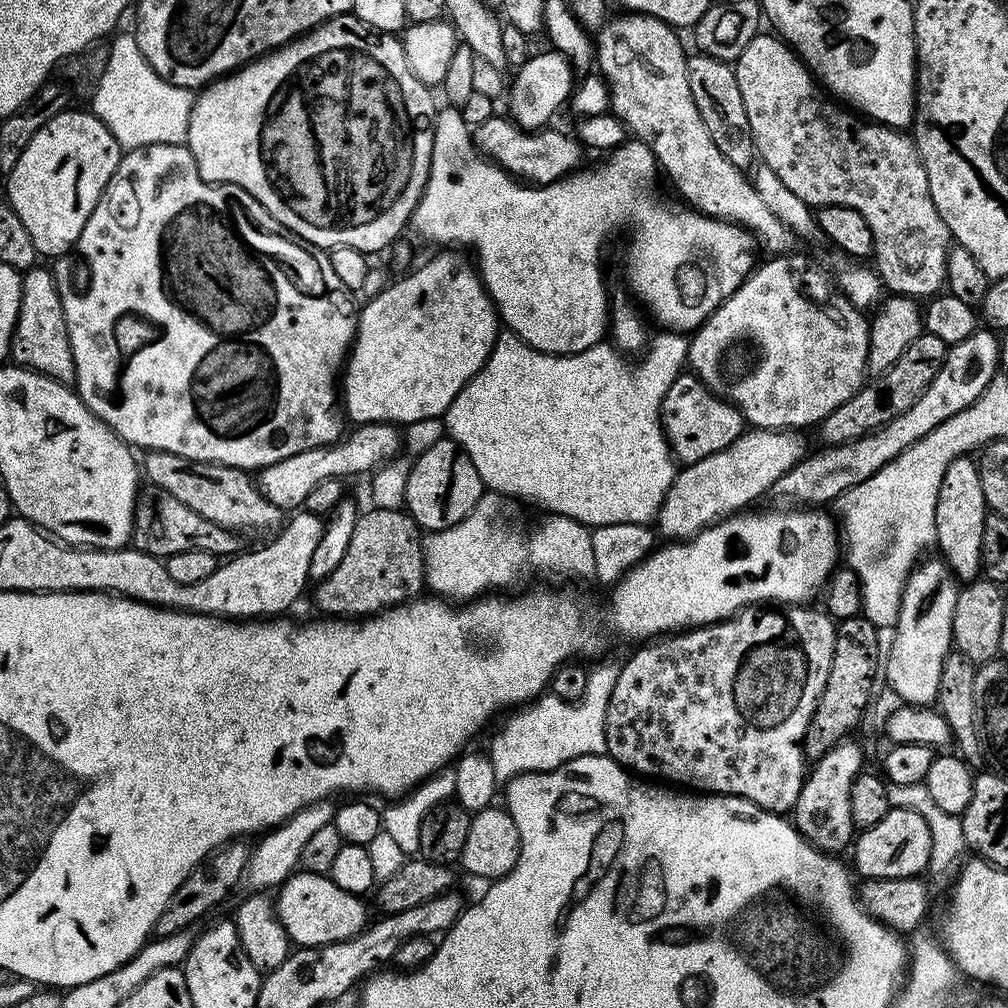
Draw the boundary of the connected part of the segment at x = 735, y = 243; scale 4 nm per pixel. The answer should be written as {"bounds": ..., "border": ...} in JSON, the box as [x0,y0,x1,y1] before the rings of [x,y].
{"bounds":[411,107,758,356],"border":[[[441,107],[437,111],[436,121],[434,121],[434,146],[432,147],[432,161],[428,171],[428,181],[424,187],[424,193],[420,195],[418,206],[415,212],[412,213],[411,227],[413,229],[416,227],[416,232],[422,239],[429,240],[432,244],[440,244],[436,246],[464,246],[460,244],[469,244],[476,251],[474,260],[478,265],[480,279],[484,281],[484,289],[492,297],[499,319],[503,323],[504,320],[508,323],[505,324],[507,331],[521,336],[531,348],[536,348],[539,352],[548,352],[552,356],[569,356],[575,352],[586,350],[590,346],[601,343],[609,331],[610,299],[608,300],[608,292],[604,289],[604,276],[600,273],[600,247],[603,246],[604,239],[611,232],[620,232],[625,228],[628,231],[629,238],[632,239],[632,248],[628,254],[628,282],[632,286],[633,292],[631,295],[643,305],[646,312],[646,307],[648,307],[649,313],[647,312],[647,315],[649,317],[652,315],[661,324],[659,326],[661,329],[681,334],[688,334],[699,328],[707,320],[709,314],[716,311],[719,304],[726,302],[726,298],[730,298],[730,294],[734,294],[734,290],[738,290],[738,286],[742,286],[744,279],[752,273],[752,269],[757,267],[758,264],[758,259],[756,260],[758,241],[753,233],[741,228],[739,224],[732,223],[730,220],[718,220],[715,216],[705,216],[704,213],[697,212],[691,206],[675,208],[656,189],[655,184],[652,182],[654,176],[658,174],[656,156],[641,140],[635,138],[625,139],[624,143],[619,144],[617,148],[611,149],[605,156],[608,157],[601,164],[596,164],[593,168],[581,167],[579,170],[565,176],[564,179],[554,181],[553,184],[519,188],[516,185],[519,183],[509,173],[478,151],[473,133],[462,118],[459,107]]]}

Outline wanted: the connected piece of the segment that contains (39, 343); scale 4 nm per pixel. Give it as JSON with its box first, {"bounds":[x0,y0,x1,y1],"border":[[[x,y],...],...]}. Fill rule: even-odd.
{"bounds":[10,266,76,385],"border":[[[33,266],[27,269],[20,282],[22,298],[20,299],[18,322],[12,335],[10,360],[13,365],[19,366],[21,369],[37,372],[46,378],[58,381],[59,384],[71,385],[76,378],[76,367],[74,366],[74,350],[70,346],[70,334],[66,326],[66,314],[62,310],[60,287],[56,284],[55,275],[40,267]]]}

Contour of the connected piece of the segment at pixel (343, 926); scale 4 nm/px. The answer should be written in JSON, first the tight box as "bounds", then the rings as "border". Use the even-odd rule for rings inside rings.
{"bounds":[274,870,369,948],"border":[[[297,870],[280,885],[280,901],[274,907],[284,923],[289,941],[301,948],[317,948],[358,935],[369,923],[368,908],[361,897],[342,890],[323,872]]]}

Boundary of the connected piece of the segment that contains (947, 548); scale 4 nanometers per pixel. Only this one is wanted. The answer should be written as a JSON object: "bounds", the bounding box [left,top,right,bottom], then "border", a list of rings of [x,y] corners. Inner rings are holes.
{"bounds":[935,454,989,582],"border":[[[968,454],[957,456],[956,460],[950,462],[945,477],[942,478],[941,489],[938,490],[935,543],[935,547],[940,548],[939,555],[957,581],[971,582],[981,575],[984,523],[989,515],[988,503],[982,494],[977,461]]]}

